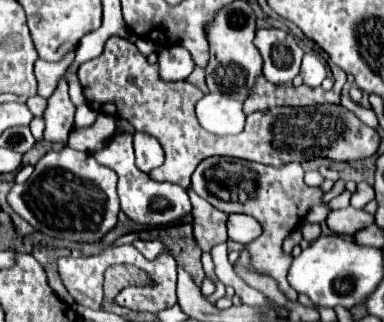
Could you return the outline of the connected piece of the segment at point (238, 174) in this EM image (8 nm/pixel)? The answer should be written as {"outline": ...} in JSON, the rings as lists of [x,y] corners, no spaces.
{"outline":[[[209,157],[199,163],[191,177],[193,191],[209,201],[213,207],[223,213],[247,213],[253,215],[263,225],[263,235],[255,241],[247,243],[245,249],[251,257],[251,265],[277,279],[281,291],[289,299],[297,299],[297,291],[287,281],[287,271],[293,261],[291,255],[281,251],[283,239],[301,223],[301,219],[309,213],[313,205],[321,205],[321,191],[305,185],[303,169],[299,163],[269,167],[255,161],[235,159],[235,157]]]}

